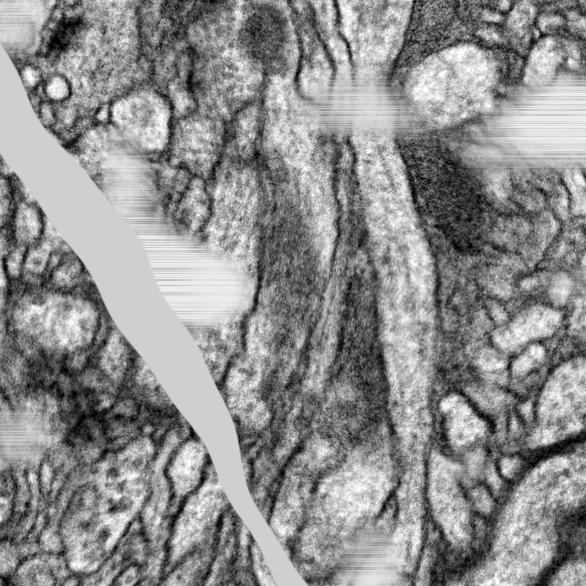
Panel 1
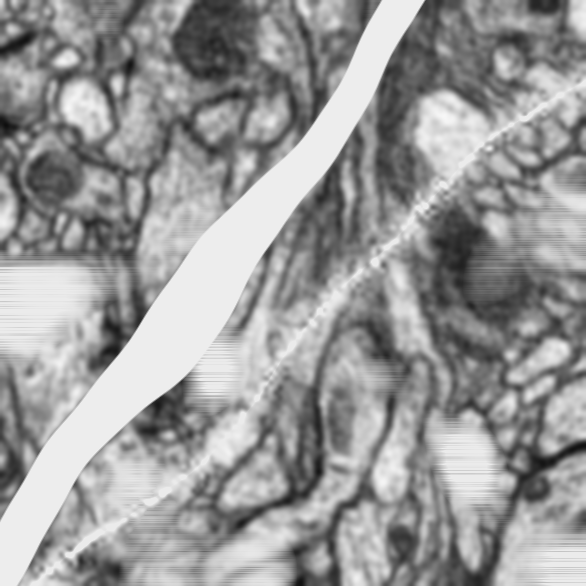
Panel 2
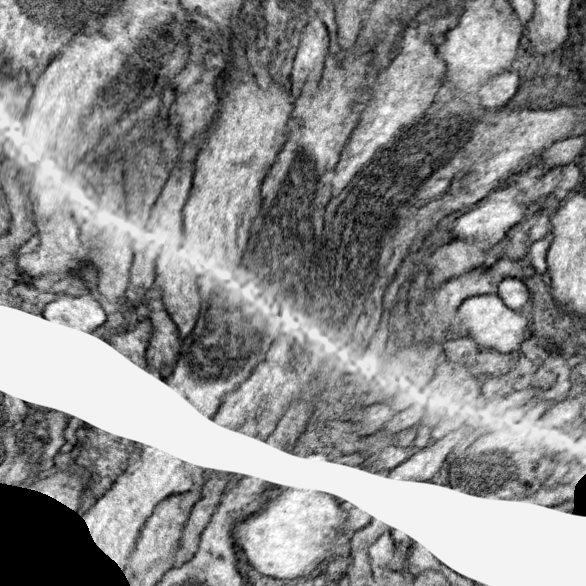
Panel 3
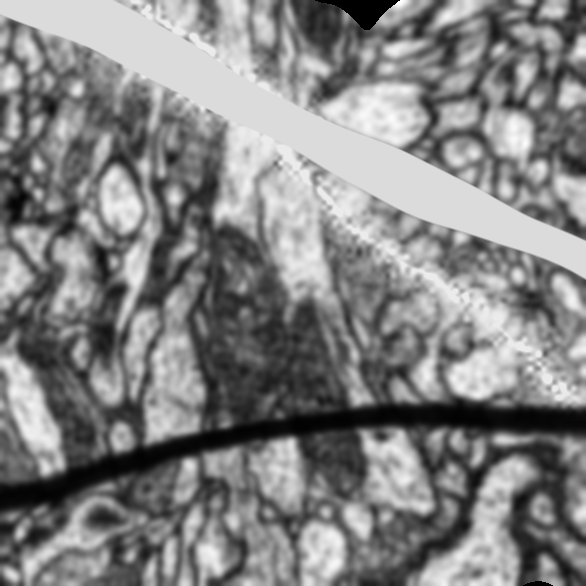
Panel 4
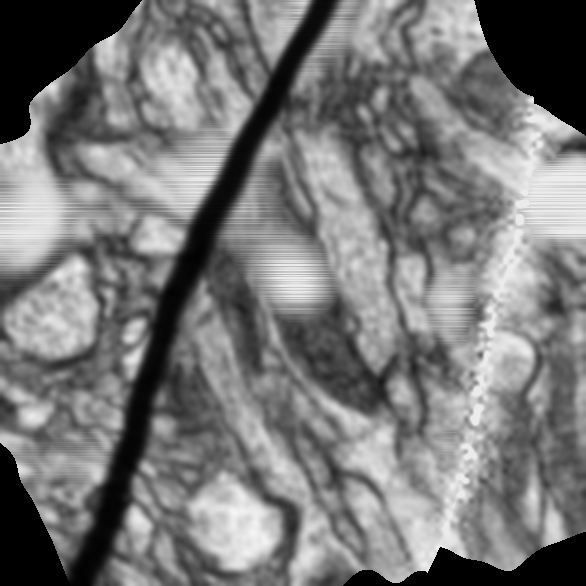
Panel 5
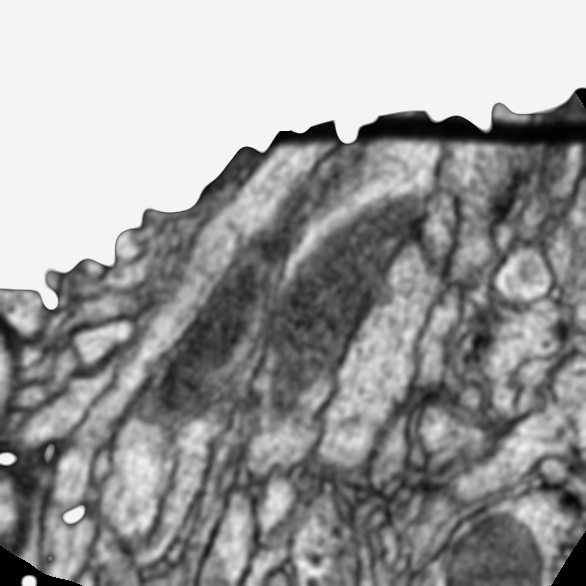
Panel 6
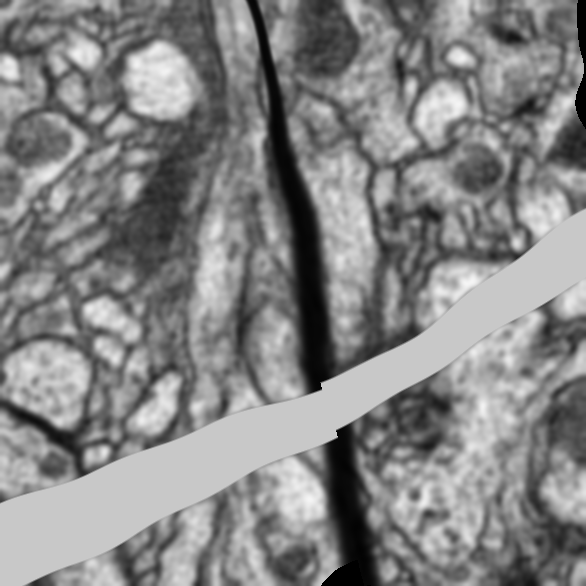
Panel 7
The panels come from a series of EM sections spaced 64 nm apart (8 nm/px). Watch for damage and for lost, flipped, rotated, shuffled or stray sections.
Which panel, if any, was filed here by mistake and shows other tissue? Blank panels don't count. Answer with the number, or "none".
none

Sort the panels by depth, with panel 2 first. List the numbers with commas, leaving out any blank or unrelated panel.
2, 7, 1, 6, 5, 3, 4

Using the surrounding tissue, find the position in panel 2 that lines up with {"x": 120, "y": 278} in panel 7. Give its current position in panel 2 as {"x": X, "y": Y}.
{"x": 527, "y": 321}

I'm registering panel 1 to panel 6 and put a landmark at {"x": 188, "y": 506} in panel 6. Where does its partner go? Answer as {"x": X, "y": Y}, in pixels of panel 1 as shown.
{"x": 273, "y": 511}

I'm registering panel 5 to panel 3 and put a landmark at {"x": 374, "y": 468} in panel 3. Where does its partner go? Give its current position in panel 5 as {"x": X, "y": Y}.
{"x": 168, "y": 482}

